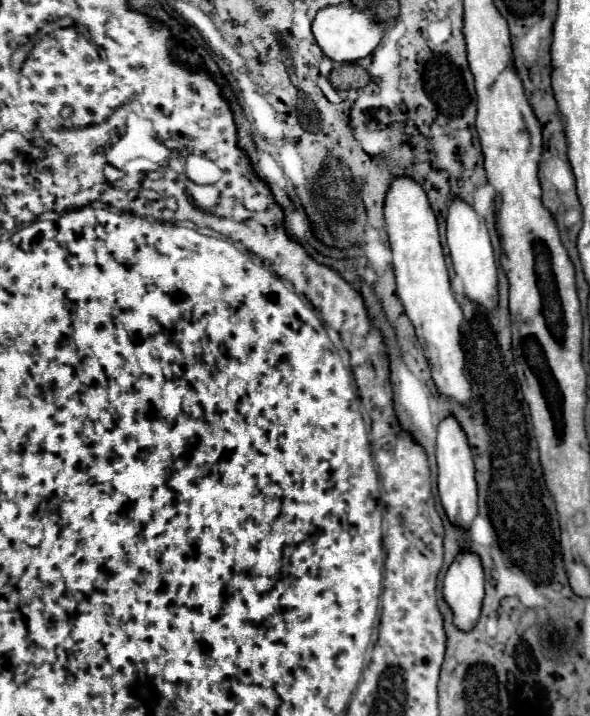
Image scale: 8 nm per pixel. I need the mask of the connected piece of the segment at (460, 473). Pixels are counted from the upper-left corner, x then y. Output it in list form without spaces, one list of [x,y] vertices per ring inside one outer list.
[[[448,415],[438,425],[438,447],[436,447],[436,461],[438,461],[438,491],[442,507],[448,519],[454,525],[470,527],[472,519],[478,513],[476,507],[476,481],[474,481],[474,457],[468,449],[466,433],[460,429],[460,423],[454,415]]]

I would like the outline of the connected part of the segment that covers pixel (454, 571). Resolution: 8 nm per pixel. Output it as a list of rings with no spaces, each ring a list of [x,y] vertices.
[[[460,553],[444,577],[444,599],[454,611],[458,629],[472,629],[484,599],[484,567],[480,555]]]

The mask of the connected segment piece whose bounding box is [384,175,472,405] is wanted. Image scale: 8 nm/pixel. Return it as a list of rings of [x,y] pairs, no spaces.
[[[406,175],[392,179],[384,199],[384,221],[396,273],[396,293],[406,309],[406,315],[416,327],[416,335],[424,347],[436,387],[442,395],[470,405],[472,391],[468,379],[464,377],[464,351],[460,347],[462,309],[450,291],[436,215],[428,203],[426,191],[416,179]]]

